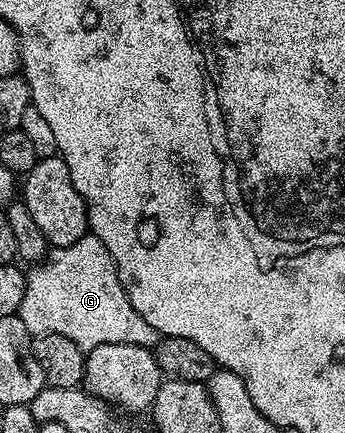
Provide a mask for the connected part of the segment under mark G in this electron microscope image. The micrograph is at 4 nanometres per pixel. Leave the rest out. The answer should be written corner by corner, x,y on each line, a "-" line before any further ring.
90,232
74,244
53,249
43,262
27,271
26,296
22,296
18,313
33,336
66,336
66,340
74,340
85,352
98,348
98,344
152,348
158,341
156,330
134,312
134,304
130,304
118,280
118,268
110,252
106,252
106,244

